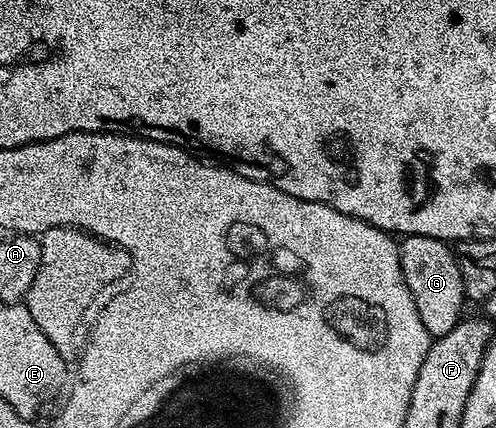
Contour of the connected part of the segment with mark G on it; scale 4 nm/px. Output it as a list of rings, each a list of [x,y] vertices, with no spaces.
[[[405,236],[399,246],[402,275],[406,279],[406,287],[410,287],[410,295],[414,295],[414,307],[418,307],[422,327],[426,327],[429,338],[435,339],[454,331],[456,324],[462,320],[463,313],[460,312],[466,306],[466,298],[462,271],[456,262],[453,246],[433,237],[410,236]]]

